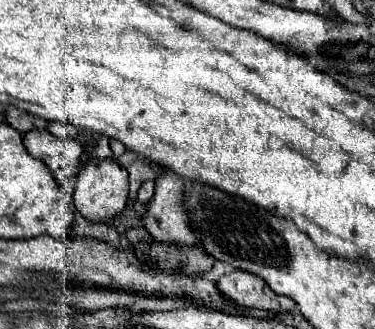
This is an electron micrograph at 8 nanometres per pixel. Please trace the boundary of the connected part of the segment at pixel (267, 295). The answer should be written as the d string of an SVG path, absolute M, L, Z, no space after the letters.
M231 271L225 273L219 281L219 289L223 291L223 295L227 295L231 301L235 301L237 305L243 307L253 307L253 309L269 309L269 311L291 311L295 307L295 303L285 297L285 295L277 295L275 291L271 291L271 287L267 287L267 283L263 283L263 279L259 279L257 275L251 275L247 271Z

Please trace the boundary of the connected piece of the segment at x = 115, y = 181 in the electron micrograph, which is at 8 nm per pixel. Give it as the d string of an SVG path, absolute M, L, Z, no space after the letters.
M91 157L91 161L84 165L79 161L79 175L77 175L77 187L73 195L75 209L93 223L113 223L117 215L125 211L127 205L127 193L129 193L129 181L127 181L127 169L113 157L109 159L99 159Z

